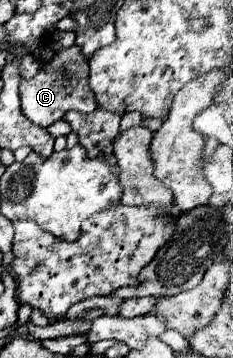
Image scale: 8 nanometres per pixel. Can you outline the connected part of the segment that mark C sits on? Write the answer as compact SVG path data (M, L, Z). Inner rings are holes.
M76 45L58 51L48 63L44 63L38 73L30 81L20 83L20 99L22 99L22 113L32 123L40 127L50 127L56 121L62 121L66 111L76 109L80 113L92 113L96 109L94 93L88 85L88 61L76 49Z

